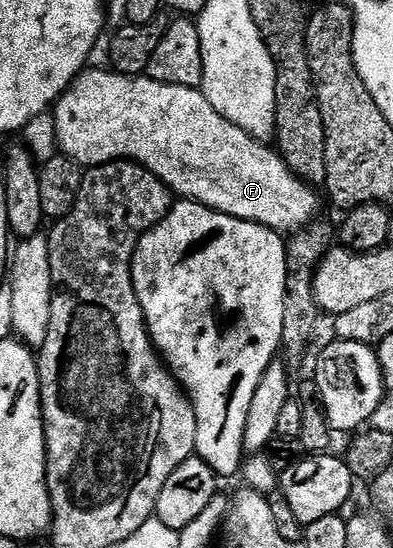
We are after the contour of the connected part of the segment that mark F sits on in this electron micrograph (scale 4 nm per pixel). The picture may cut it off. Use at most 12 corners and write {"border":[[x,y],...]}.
{"border":[[111,68],[54,104],[81,168],[137,162],[219,214],[302,230],[317,191],[203,89]]}

